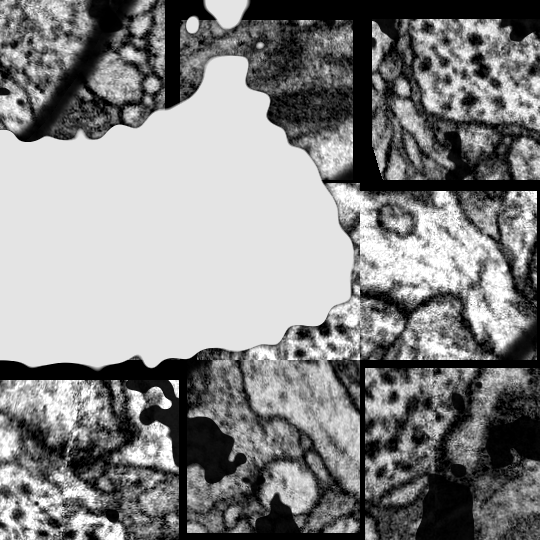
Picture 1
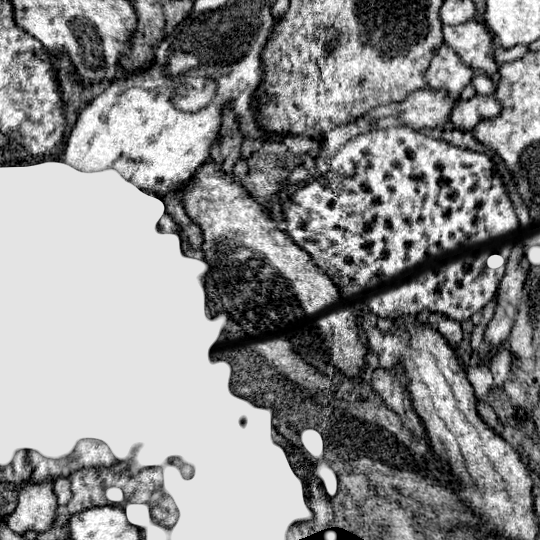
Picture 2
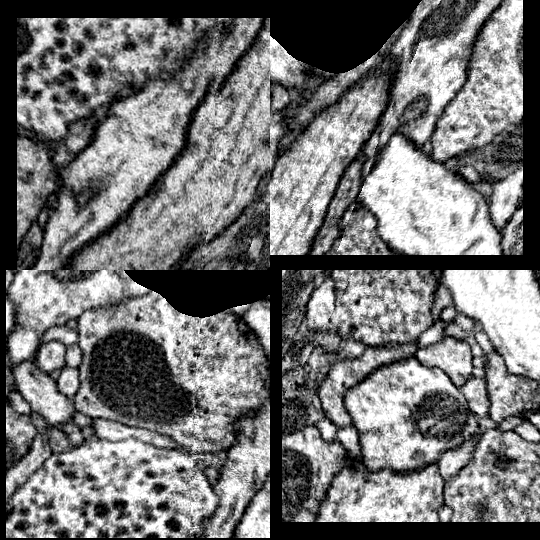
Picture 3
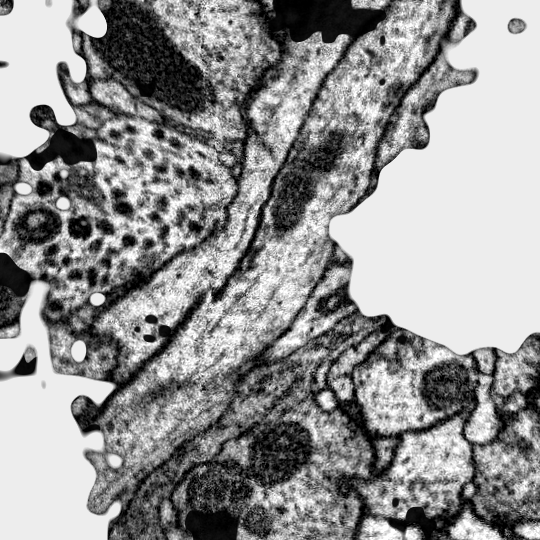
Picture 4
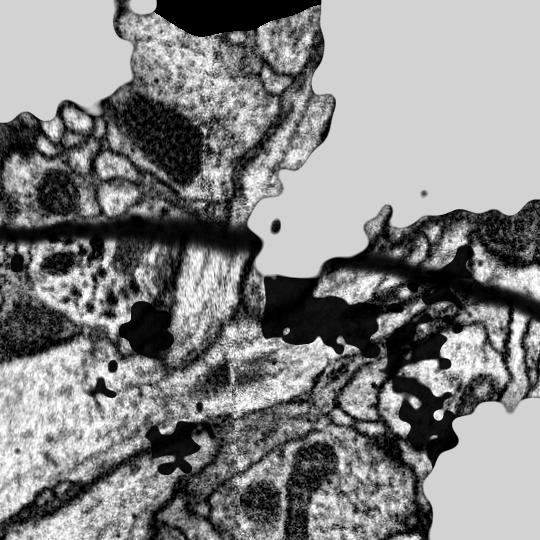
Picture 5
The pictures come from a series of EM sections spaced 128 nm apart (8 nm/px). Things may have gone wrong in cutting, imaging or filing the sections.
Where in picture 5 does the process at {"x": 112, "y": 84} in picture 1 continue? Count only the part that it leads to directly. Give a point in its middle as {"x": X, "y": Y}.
{"x": 496, "y": 314}

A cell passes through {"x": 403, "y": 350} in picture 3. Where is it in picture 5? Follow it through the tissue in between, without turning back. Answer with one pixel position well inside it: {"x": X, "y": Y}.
{"x": 359, "y": 399}

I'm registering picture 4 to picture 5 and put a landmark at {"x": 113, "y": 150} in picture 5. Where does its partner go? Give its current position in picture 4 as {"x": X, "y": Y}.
{"x": 100, "y": 74}

